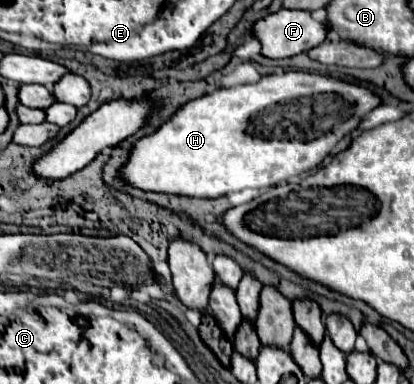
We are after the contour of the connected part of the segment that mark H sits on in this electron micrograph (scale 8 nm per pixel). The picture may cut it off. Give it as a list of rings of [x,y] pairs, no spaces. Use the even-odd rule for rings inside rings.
[[[299,70],[263,76],[255,84],[219,88],[211,94],[187,102],[157,132],[141,138],[135,144],[131,158],[123,168],[123,178],[131,186],[137,186],[141,190],[183,194],[195,198],[219,198],[225,196],[227,192],[239,192],[245,188],[267,188],[273,184],[277,186],[287,178],[301,176],[303,172],[319,168],[321,162],[333,152],[335,144],[353,130],[357,130],[365,114],[377,108],[379,104],[381,100],[371,96],[369,88],[335,80],[331,76],[309,74]]]

